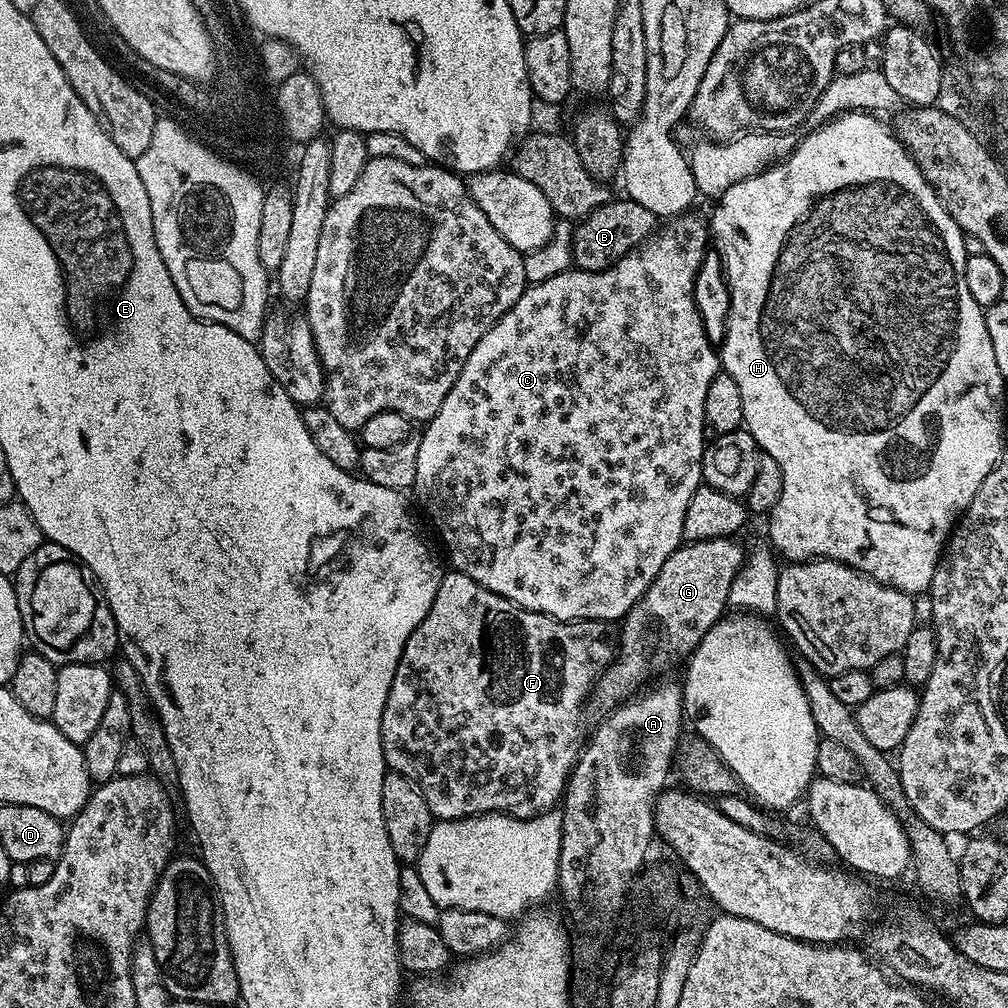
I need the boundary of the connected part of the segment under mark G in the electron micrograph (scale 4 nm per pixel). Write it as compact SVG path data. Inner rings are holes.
M719 536L713 540L684 542L674 550L674 554L670 554L670 558L666 558L666 562L662 562L662 570L658 570L646 594L642 594L642 598L625 614L622 621L624 629L618 632L618 655L594 685L594 704L596 700L601 713L607 714L617 704L623 704L637 695L649 683L648 675L651 674L652 668L656 672L664 672L680 659L681 663L700 645L702 638L706 638L708 631L722 619L728 608L730 586L734 586L734 578L744 564L746 555L746 548L738 541L736 538Z

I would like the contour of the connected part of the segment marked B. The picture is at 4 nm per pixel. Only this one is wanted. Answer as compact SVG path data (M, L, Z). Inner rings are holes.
M627 198L609 199L607 204L583 217L572 233L572 259L575 267L582 272L601 272L616 264L627 252L632 252L644 243L658 228L658 218L638 206L638 202Z

